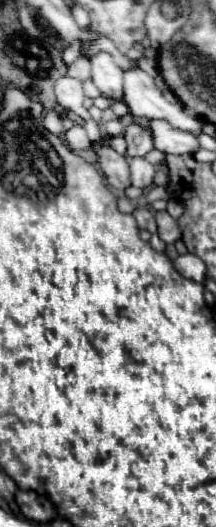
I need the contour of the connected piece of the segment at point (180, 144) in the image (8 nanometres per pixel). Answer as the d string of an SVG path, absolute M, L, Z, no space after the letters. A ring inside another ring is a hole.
M162 119L150 121L150 133L154 139L154 147L162 153L194 153L198 151L198 139L192 133L184 133L180 129L174 129L170 123L164 123Z

